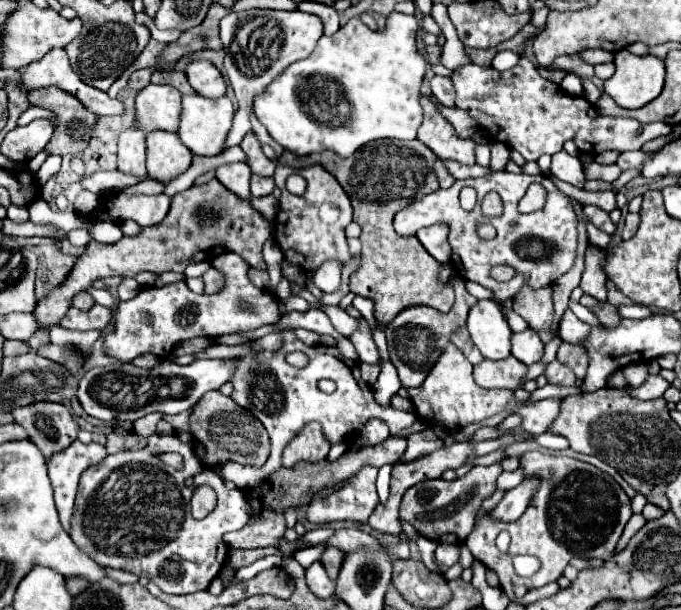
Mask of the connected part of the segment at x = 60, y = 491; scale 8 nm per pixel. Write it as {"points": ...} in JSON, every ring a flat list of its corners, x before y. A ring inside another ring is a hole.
{"points":[[73,441,67,449,53,453,49,459,45,459,49,469,49,479,55,491,55,505,65,531,71,531,73,503,75,503,77,483,83,469,103,461,105,455,107,451,99,443,83,445,81,441]]}

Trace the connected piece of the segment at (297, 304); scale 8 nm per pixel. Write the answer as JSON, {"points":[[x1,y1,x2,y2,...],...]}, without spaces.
{"points":[[291,295,287,299,281,301,281,311,283,313,291,313,291,311,307,311,309,309,309,303,303,299,303,297,297,297,297,295]]}

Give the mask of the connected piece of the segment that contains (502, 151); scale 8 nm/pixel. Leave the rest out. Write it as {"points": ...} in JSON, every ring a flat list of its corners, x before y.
{"points":[[491,141,489,147,491,147,493,169,503,169,505,163,509,161,509,149,507,149,507,145,505,143,499,143,499,141]]}

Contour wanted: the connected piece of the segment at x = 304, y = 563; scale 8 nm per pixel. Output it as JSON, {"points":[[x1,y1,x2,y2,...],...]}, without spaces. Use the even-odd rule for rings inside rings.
{"points":[[321,543,321,545,315,545,315,547,305,547,305,549,299,549,299,551,295,551,293,553,293,557,301,563,301,567,309,567,313,561,319,561,321,559,321,553,327,549,327,545,325,543]]}

